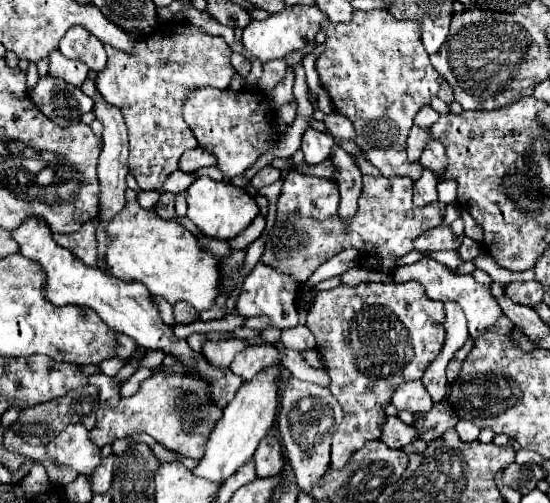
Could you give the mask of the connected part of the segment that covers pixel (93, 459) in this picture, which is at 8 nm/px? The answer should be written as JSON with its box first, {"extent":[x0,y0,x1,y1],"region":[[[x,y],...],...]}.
{"extent":[47,424,101,478],"region":[[[69,424],[47,446],[51,462],[69,466],[75,472],[93,478],[95,468],[101,464],[101,448],[89,438],[89,430],[83,424]]]}

